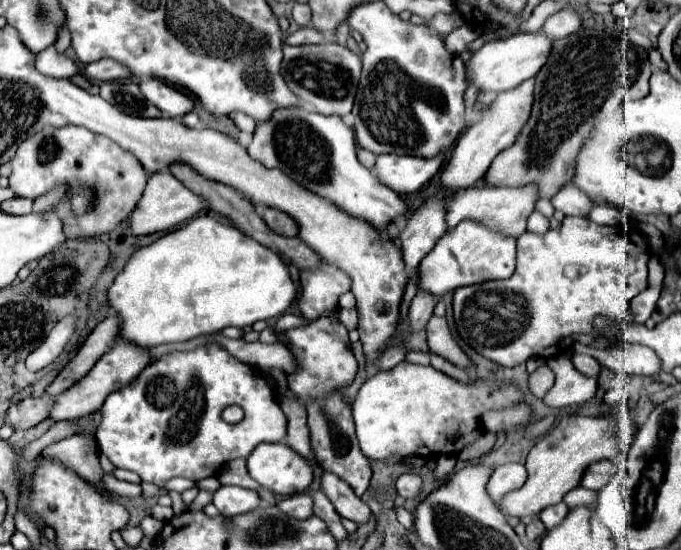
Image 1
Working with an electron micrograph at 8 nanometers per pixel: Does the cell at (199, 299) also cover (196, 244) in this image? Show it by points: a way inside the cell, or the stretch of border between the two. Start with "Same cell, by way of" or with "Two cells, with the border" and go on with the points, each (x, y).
Same cell, by way of (197, 286)

